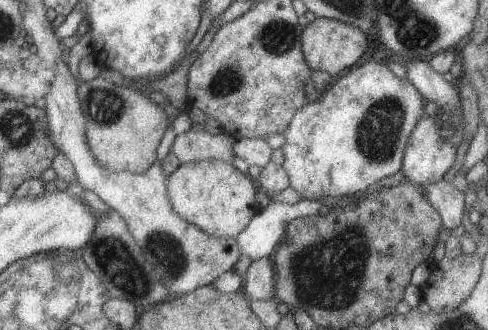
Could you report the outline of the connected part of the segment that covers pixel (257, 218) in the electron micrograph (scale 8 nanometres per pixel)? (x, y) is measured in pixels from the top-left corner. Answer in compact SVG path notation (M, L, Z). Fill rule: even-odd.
M272 199L267 207L260 209L245 226L245 229L236 237L238 247L243 255L248 255L251 260L256 260L258 257L269 256L272 257L276 246L286 234L288 225L297 218L302 218L308 215L315 215L319 213L321 204L317 200L300 200L295 204L287 204L276 199Z

